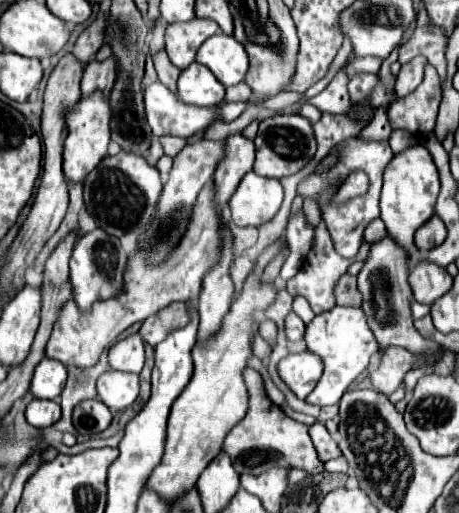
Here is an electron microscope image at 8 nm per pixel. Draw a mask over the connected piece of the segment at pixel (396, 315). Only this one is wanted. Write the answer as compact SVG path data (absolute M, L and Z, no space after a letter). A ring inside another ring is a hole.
M389 238L373 244L371 254L357 276L357 286L363 294L363 310L367 314L369 326L375 332L375 338L381 348L403 346L411 352L425 352L425 354L435 352L437 346L433 342L427 342L413 326L413 318L409 310L411 288L409 288L407 276L409 276L407 262L403 262L403 254L395 250L395 244Z

